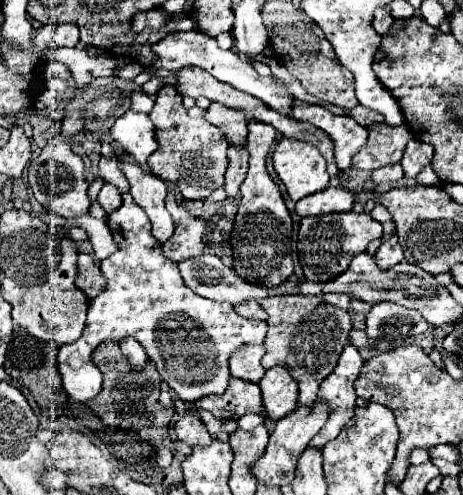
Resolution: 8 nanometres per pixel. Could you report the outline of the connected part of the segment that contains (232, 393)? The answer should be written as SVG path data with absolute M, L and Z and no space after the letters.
M230 376L230 384L222 396L206 396L200 398L194 404L196 412L208 410L210 414L218 418L228 418L228 420L238 420L246 412L264 412L262 406L262 392L258 384L244 382L244 380L234 380Z

